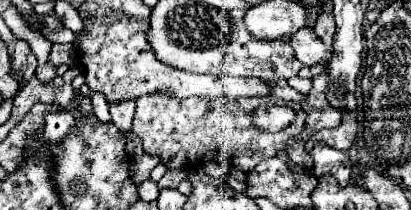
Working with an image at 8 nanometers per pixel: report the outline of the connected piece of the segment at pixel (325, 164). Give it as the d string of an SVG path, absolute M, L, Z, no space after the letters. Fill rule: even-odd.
M317 143L313 147L311 155L315 159L313 173L317 177L331 173L337 179L339 185L349 185L351 183L351 177L353 177L351 169L355 167L355 163L351 161L351 157L349 157L347 151L339 151L339 149L327 147L323 143Z

